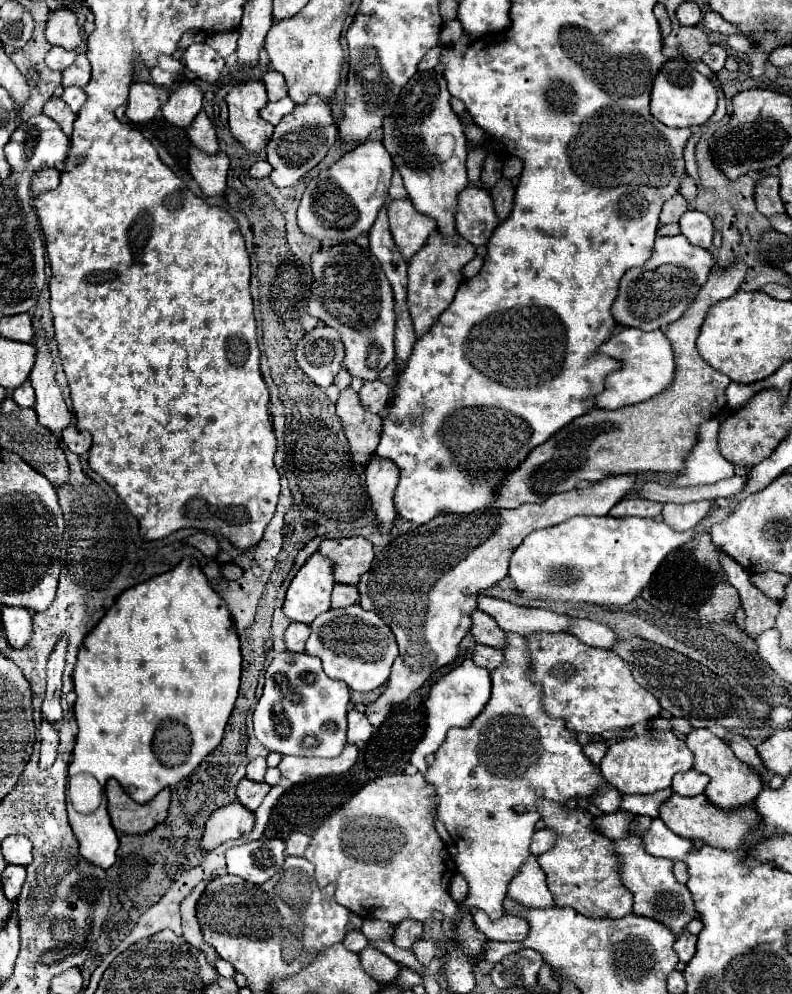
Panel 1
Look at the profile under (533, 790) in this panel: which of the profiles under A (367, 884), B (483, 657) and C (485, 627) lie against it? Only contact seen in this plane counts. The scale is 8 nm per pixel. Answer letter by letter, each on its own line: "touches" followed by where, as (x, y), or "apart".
A: touches (435, 794)
B: touches (501, 663)
C: touches (506, 640)

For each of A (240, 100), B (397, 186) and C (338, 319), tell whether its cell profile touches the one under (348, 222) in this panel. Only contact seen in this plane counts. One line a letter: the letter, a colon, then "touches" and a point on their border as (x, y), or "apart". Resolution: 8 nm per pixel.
A: apart
B: touches (390, 184)
C: touches (341, 243)

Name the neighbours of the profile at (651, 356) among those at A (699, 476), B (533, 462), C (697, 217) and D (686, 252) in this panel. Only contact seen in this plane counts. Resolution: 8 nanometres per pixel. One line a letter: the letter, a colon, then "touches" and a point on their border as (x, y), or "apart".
A: apart
B: touches (656, 394)
C: apart
D: touches (644, 330)

